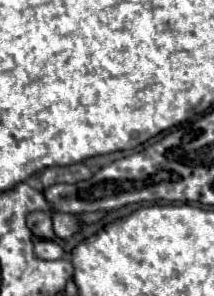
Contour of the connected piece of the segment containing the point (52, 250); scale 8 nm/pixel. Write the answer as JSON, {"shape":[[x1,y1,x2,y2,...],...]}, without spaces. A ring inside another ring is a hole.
{"shape":[[36,241,34,253,40,259,62,259,64,257,64,249,54,241]]}

